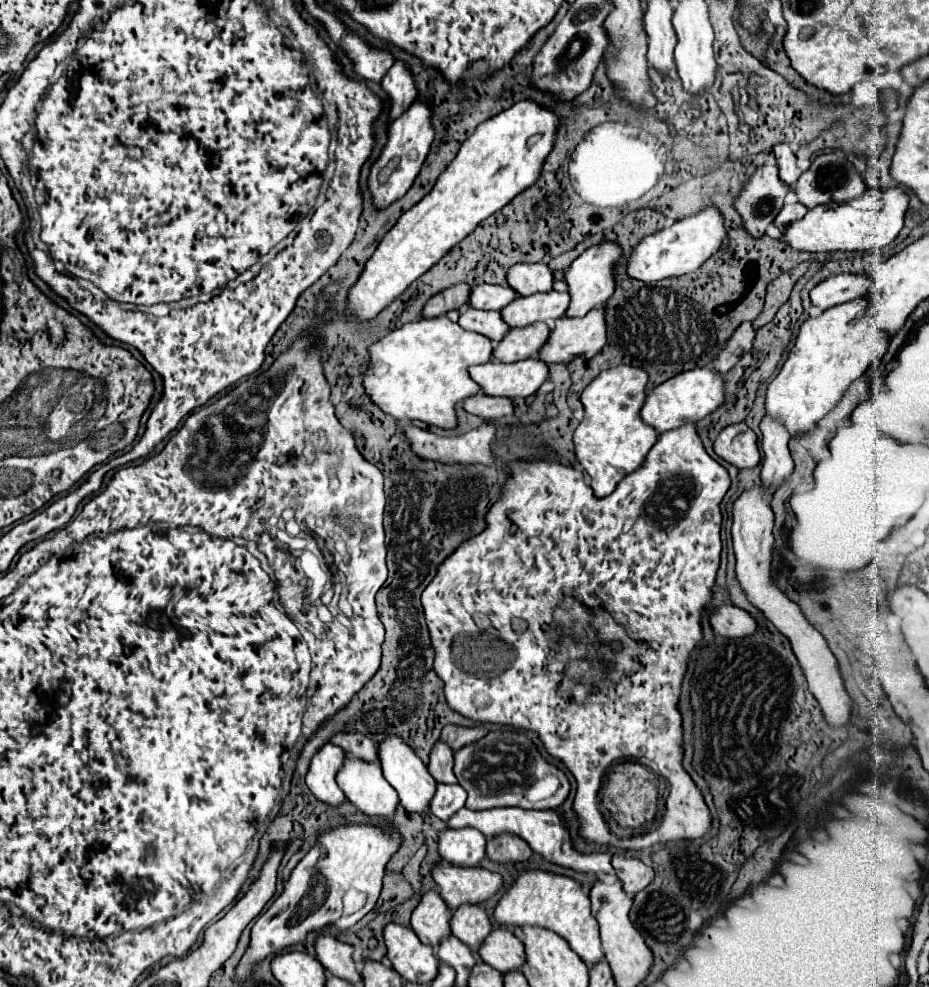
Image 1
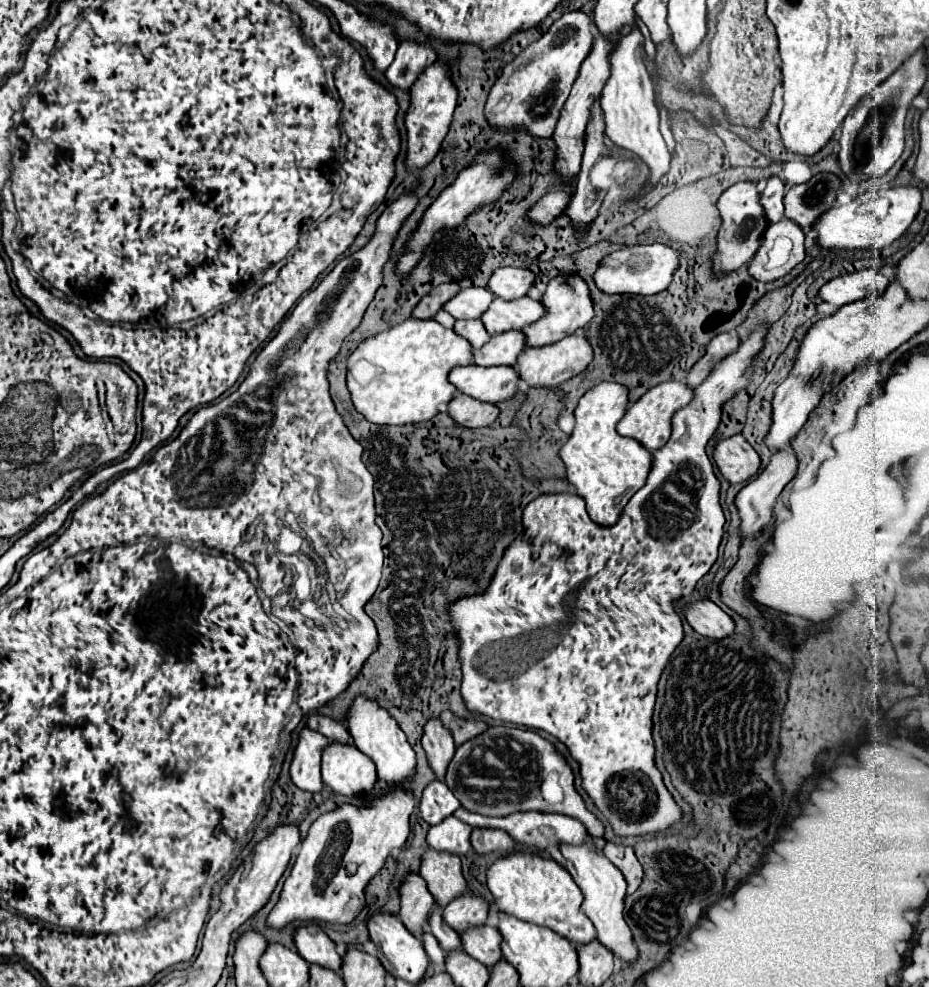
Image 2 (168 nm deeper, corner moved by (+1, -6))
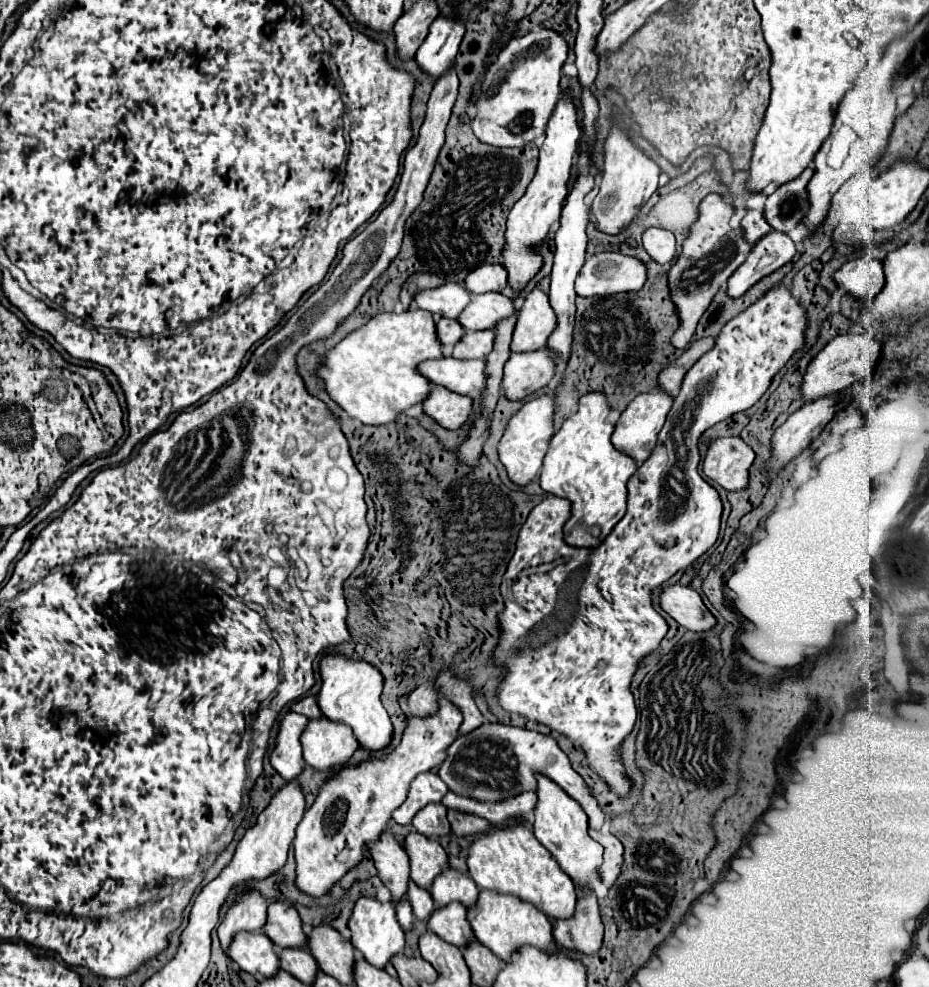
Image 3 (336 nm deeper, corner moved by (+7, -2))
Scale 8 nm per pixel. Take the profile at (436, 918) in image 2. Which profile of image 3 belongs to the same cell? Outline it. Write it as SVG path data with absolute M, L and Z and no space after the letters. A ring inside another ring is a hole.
M413 881L409 883L409 891L407 891L407 899L413 907L413 913L419 921L427 923L427 919L431 917L431 913L435 911L435 903L433 903L433 897L429 895L429 891L425 889L419 889ZM421 911L427 911L427 913L421 913Z

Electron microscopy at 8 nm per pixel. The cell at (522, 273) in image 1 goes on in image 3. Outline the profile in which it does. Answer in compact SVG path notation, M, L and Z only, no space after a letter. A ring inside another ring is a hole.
M499 263L481 265L479 269L471 271L471 275L465 279L465 287L471 293L501 293L501 289L507 287L507 269Z

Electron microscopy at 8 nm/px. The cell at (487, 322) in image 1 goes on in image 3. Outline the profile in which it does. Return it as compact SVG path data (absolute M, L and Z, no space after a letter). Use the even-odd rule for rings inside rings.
M441 319L437 323L437 333L439 339L443 341L443 347L453 347L457 341L461 341L461 337L465 335L465 329L461 327L461 323L457 319Z

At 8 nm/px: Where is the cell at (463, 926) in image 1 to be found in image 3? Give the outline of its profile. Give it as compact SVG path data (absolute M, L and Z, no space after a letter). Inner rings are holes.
M447 869L435 879L431 887L431 897L437 907L445 907L453 901L463 903L465 907L473 907L479 897L479 887L475 885L475 881L471 881L469 875Z

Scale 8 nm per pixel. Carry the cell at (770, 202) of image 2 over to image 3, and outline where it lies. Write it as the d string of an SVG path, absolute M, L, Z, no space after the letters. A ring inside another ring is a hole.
M751 207L745 209L745 217L743 217L741 225L743 225L743 229L747 233L747 241L751 245L755 245L755 241L759 237L763 237L763 233L769 233L771 231L771 225L765 219L765 213L763 211L757 211L757 209L751 209Z

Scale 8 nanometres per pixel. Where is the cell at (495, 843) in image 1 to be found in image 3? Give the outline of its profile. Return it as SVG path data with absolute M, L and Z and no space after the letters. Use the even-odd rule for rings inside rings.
M449 811L447 813L451 829L457 837L467 837L467 835L477 835L477 833L487 833L491 829L491 825L475 815L469 813L459 813L459 811Z

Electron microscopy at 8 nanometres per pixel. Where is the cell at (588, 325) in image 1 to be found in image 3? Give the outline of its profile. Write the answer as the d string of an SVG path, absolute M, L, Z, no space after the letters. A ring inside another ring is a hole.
M549 347L533 351L533 353L511 353L507 363L505 363L505 373L503 373L503 387L505 387L505 395L509 399L523 399L531 393L537 393L539 389L547 387L551 383L551 379L555 377L555 373L559 371L559 361L557 361L557 353L551 353Z

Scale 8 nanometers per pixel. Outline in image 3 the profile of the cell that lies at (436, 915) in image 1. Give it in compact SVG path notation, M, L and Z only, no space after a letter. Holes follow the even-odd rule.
M385 833L379 843L371 845L371 855L379 871L379 879L391 891L393 903L407 899L409 887L409 857L405 849L393 839L391 833Z

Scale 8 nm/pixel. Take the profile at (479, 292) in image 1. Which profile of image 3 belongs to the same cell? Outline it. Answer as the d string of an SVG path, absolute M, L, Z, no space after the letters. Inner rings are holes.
M445 283L439 289L429 289L427 293L419 293L415 301L419 309L439 313L449 319L457 319L461 311L471 303L471 293L459 283Z

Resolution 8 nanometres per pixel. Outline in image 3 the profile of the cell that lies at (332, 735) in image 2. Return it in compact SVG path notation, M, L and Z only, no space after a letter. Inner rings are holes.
M305 697L305 699L297 701L297 703L293 703L293 705L291 705L291 709L293 709L295 713L301 713L301 715L309 717L309 719L321 719L321 717L323 717L321 709L317 707L315 697Z

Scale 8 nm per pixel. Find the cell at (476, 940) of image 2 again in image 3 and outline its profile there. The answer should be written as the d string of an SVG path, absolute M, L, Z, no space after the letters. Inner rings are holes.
M459 903L447 905L443 909L437 907L437 911L431 915L431 921L427 921L427 927L443 941L457 947L467 947L475 939L471 923L467 921L467 909Z

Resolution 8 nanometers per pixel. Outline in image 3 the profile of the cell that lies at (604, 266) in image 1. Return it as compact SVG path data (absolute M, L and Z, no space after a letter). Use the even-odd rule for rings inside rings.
M535 287L527 297L517 315L513 331L511 351L537 351L547 345L547 337L557 327L557 313L551 309L549 295Z

